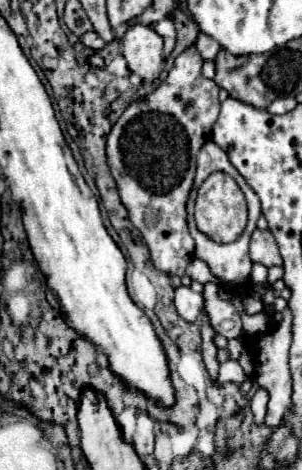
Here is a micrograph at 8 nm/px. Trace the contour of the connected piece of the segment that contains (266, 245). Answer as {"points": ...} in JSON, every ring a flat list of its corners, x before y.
{"points":[[255,229,249,241,249,253,251,253,251,261,253,263,263,263,265,267,273,267,273,265,283,265,277,243,271,235,269,229,261,231]]}

